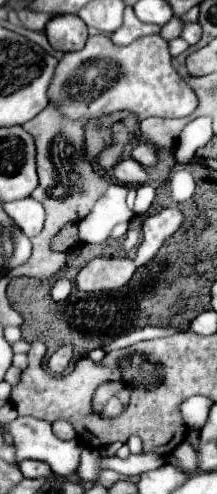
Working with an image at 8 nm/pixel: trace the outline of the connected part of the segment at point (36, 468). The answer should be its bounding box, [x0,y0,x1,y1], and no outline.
[20,460,52,478]

